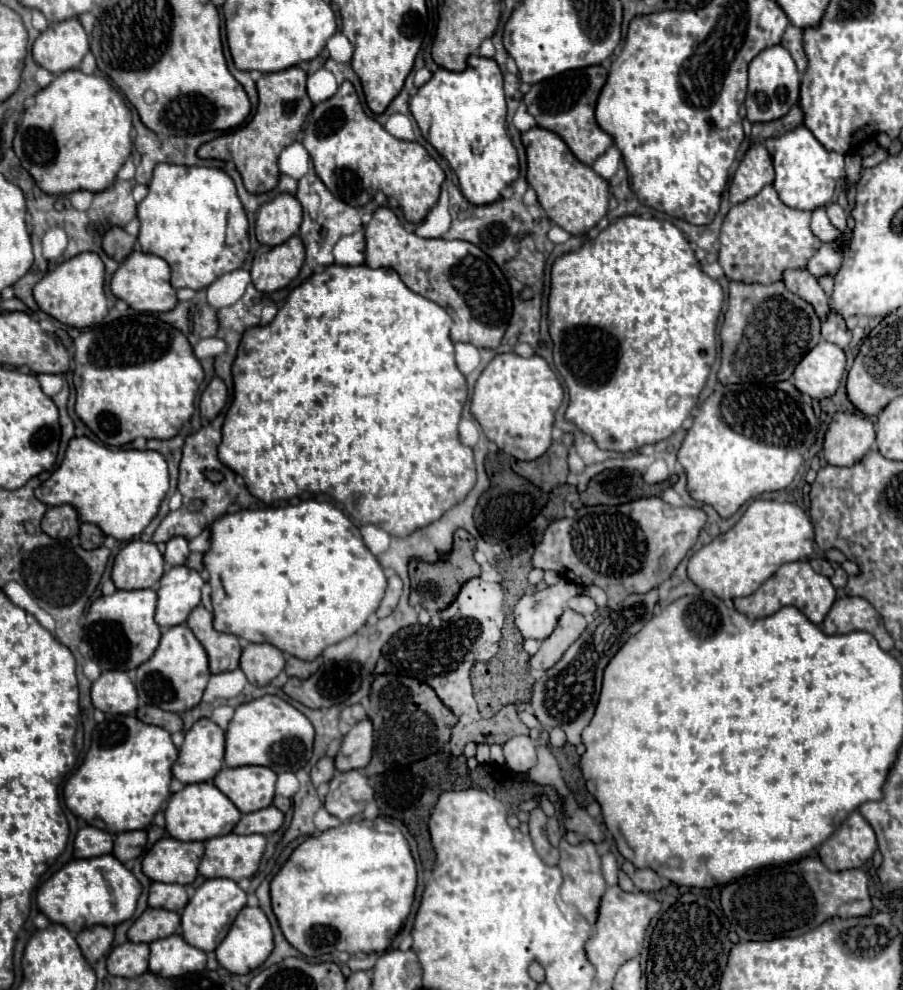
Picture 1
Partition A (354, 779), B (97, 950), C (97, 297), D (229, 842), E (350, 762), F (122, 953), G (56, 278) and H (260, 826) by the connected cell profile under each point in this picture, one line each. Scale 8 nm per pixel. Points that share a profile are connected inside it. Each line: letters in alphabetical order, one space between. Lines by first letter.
A
B
C G
D
E
F
H

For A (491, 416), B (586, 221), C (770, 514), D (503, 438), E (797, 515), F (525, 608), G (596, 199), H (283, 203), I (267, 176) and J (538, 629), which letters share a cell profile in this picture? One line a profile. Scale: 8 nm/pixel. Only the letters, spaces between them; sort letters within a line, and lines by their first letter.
A D
B G
C E
F J
H
I

